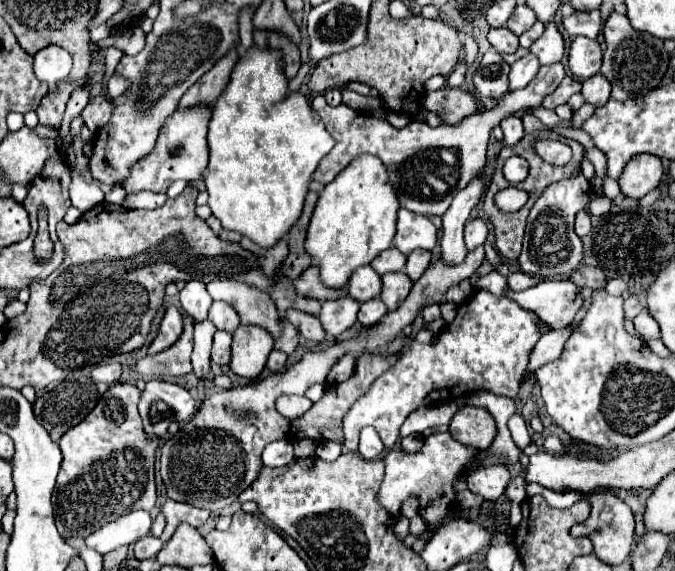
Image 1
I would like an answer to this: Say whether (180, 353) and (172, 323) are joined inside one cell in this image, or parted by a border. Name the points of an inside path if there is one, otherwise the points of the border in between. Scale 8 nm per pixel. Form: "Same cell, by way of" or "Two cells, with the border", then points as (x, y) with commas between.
Two cells, with the border (148, 354), (157, 355), (163, 350), (172, 347), (176, 341), (179, 341), (183, 333), (183, 313)

